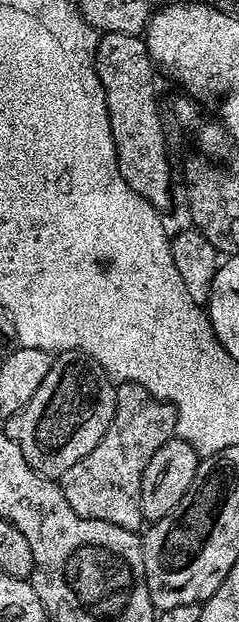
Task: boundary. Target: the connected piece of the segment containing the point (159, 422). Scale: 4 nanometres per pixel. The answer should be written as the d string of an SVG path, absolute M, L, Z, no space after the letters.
M121 383L116 389L116 413L102 442L58 477L70 510L87 520L110 522L136 532L145 523L140 495L146 462L154 458L158 446L173 439L175 430L176 412L168 401L160 400L141 384Z

